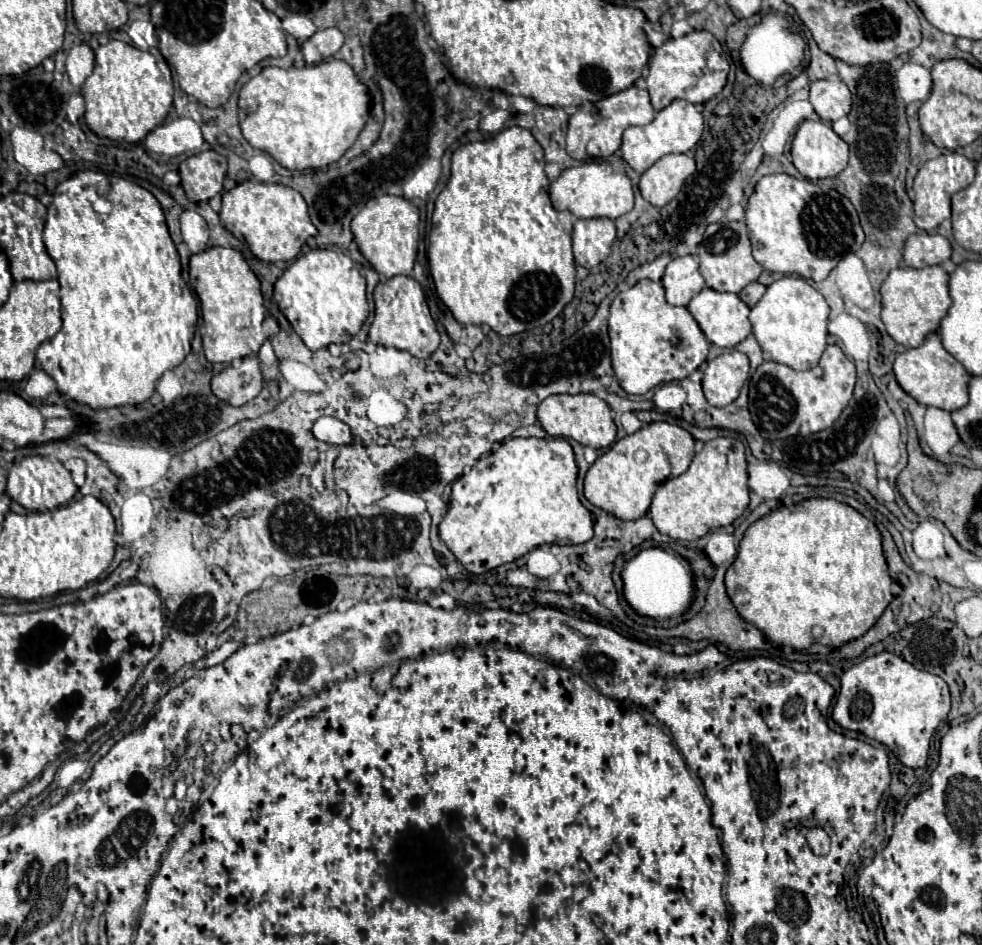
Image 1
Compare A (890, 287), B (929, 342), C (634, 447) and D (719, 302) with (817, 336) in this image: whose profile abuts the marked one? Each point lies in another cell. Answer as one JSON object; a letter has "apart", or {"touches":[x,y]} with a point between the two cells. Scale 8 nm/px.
{"A":"apart","B":"apart","C":"apart","D":{"touches":[748,316]}}

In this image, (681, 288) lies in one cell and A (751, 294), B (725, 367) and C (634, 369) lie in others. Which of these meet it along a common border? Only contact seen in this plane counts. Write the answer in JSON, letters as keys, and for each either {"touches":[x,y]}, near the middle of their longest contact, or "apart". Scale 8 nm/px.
{"A":"apart","B":"apart","C":{"touches":[666,299]}}

